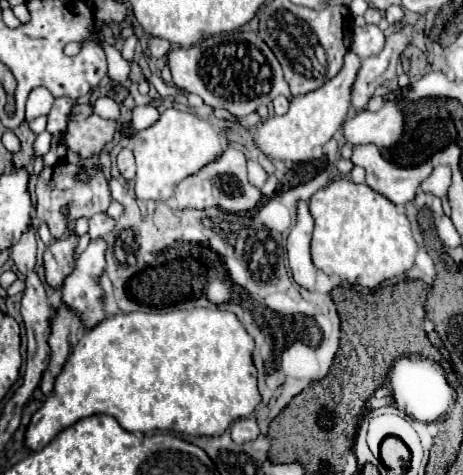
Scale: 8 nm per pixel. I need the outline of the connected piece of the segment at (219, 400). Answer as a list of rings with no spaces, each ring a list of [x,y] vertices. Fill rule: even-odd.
[[[190,309],[190,311],[172,311],[172,313],[128,313],[128,315],[120,313],[114,317],[106,317],[94,329],[84,333],[82,339],[78,341],[78,345],[74,347],[74,351],[72,351],[68,363],[64,365],[62,373],[56,377],[56,385],[54,385],[54,399],[56,401],[52,401],[52,395],[50,395],[46,399],[46,403],[32,415],[32,421],[30,421],[28,431],[26,431],[26,445],[30,451],[40,451],[66,427],[74,425],[76,421],[80,421],[84,417],[98,415],[98,413],[114,417],[126,431],[154,431],[154,429],[172,431],[174,429],[174,431],[180,431],[184,435],[206,435],[206,437],[222,435],[230,423],[234,423],[236,419],[248,417],[262,399],[258,393],[258,379],[256,379],[256,367],[254,367],[252,351],[254,351],[254,339],[246,333],[246,329],[238,321],[238,317],[230,311]]]

